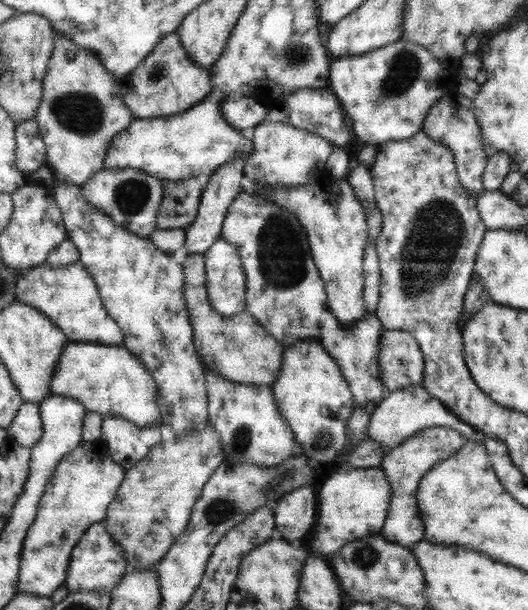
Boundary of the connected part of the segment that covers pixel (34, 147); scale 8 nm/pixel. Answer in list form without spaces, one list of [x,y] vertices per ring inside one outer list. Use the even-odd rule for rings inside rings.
[[[27,119],[16,126],[16,165],[29,179],[33,172],[46,165],[46,148],[39,136],[35,119]]]

